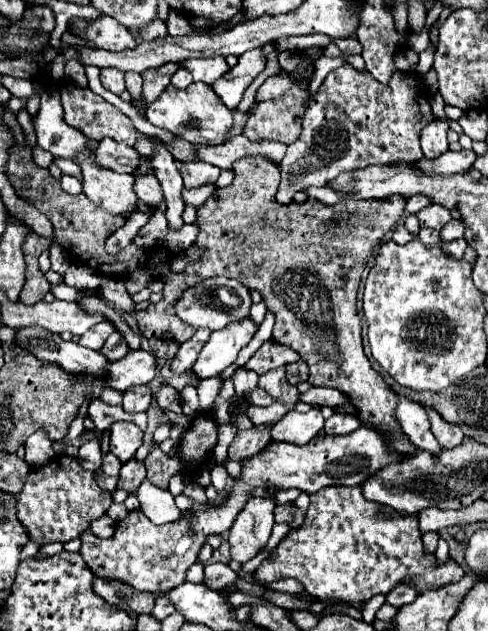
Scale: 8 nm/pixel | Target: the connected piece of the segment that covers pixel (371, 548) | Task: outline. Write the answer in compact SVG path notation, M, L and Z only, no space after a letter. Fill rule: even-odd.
M325 487L311 495L311 505L299 529L289 531L279 545L269 553L267 559L253 573L253 581L261 585L269 585L279 579L293 577L297 579L308 594L320 601L351 601L363 603L377 593L387 595L397 585L409 585L417 593L425 593L429 589L439 589L451 581L459 581L465 571L463 567L449 557L445 563L439 563L435 553L427 553L423 547L419 531L417 515L403 515L393 507L383 503L375 503L363 497L361 487Z

